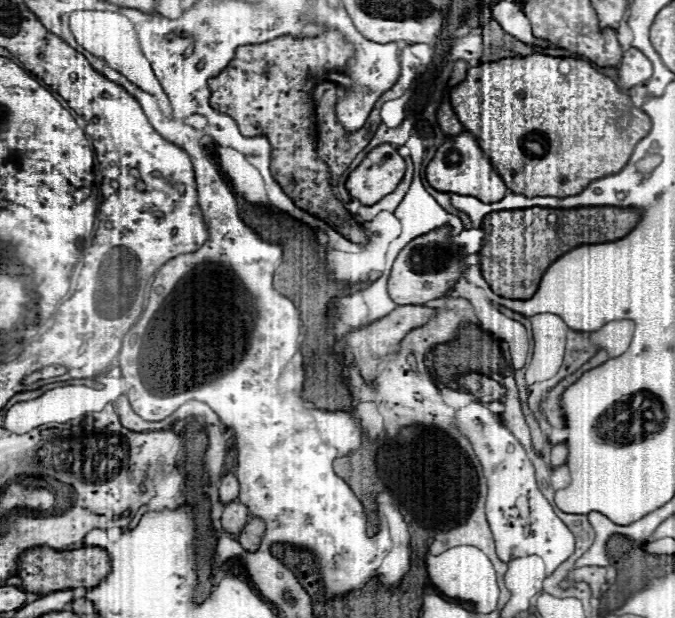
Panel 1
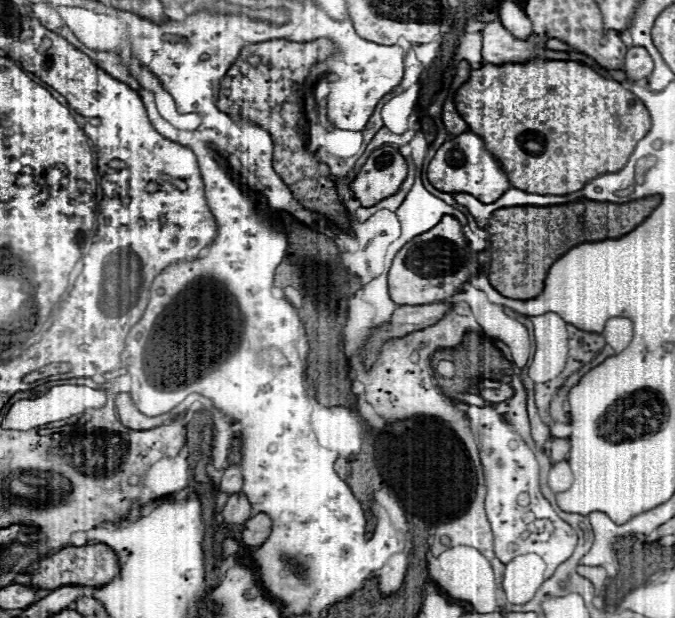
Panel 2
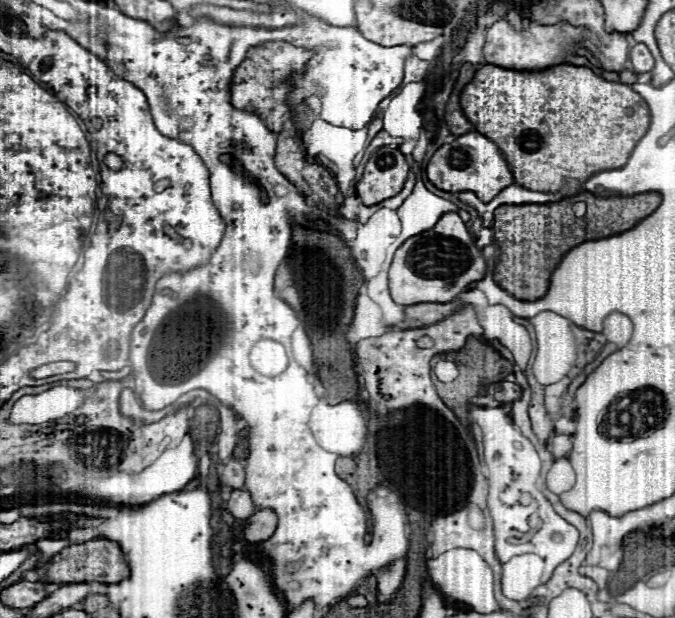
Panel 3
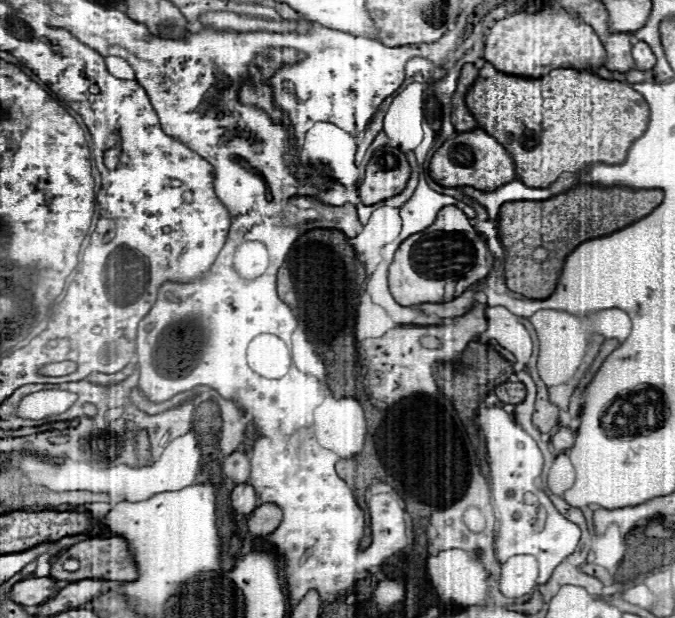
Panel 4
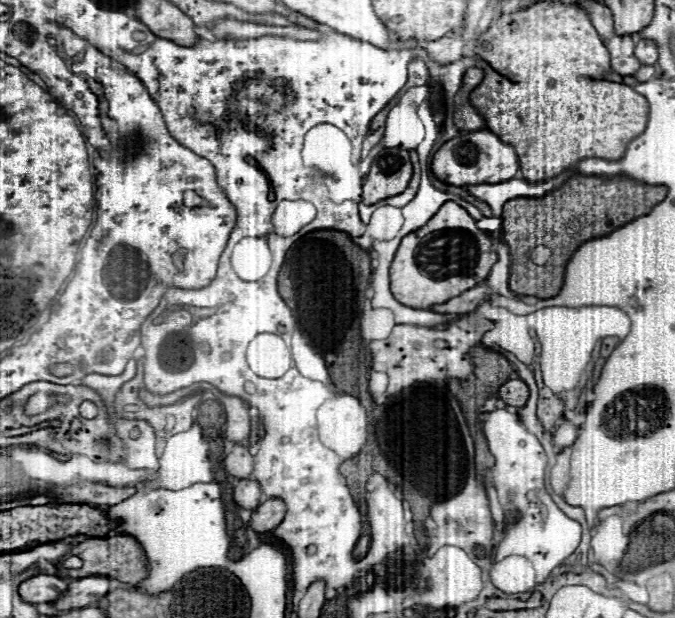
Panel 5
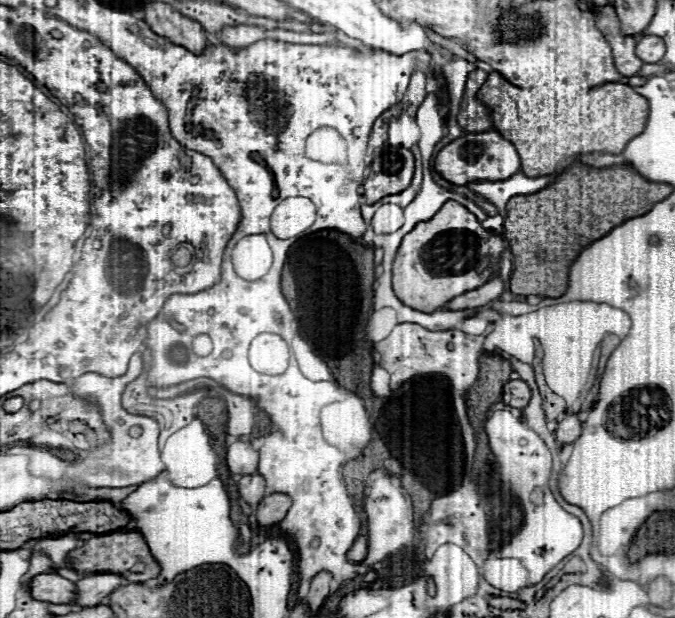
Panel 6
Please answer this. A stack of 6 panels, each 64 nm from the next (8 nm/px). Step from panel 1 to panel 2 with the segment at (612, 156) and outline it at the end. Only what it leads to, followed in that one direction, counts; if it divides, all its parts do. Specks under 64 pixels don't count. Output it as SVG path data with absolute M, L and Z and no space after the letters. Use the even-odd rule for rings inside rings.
M532 60L526 64L486 64L478 70L470 72L470 80L466 84L462 84L456 92L456 108L460 112L460 116L466 120L466 124L470 126L470 130L478 136L484 138L488 150L500 160L504 172L508 174L510 186L512 188L522 188L524 192L542 192L542 194L570 194L570 192L578 192L586 186L586 182L590 182L594 176L606 174L606 172L616 172L620 168L626 166L626 156L630 158L630 154L634 152L638 140L642 140L642 136L646 136L646 132L650 130L650 114L646 112L646 106L642 104L642 100L638 100L628 88L624 88L620 82L616 80L606 80L600 74L596 74L594 69L586 64L578 64L578 62L564 62L564 60Z

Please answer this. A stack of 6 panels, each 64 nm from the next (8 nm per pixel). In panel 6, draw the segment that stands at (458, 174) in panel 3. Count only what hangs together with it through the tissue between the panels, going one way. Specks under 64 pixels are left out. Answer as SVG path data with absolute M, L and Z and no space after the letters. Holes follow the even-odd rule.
M488 130L488 132L480 132L480 134L464 134L460 138L456 138L454 142L450 142L448 146L444 146L436 156L434 168L448 182L452 182L456 186L464 186L470 180L510 178L512 174L516 174L520 170L520 156L506 138L502 138L496 130Z

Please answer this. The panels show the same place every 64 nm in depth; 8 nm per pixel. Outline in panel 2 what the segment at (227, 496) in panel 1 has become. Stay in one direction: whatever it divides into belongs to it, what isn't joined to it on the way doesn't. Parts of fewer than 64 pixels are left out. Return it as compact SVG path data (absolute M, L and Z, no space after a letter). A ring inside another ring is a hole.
M232 464L224 470L224 476L220 480L220 490L226 494L236 494L242 490L242 472L238 464Z

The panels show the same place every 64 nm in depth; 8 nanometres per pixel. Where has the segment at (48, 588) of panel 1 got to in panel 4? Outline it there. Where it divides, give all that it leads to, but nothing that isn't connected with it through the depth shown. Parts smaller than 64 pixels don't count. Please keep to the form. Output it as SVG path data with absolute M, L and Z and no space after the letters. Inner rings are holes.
M112 536L112 538L90 538L84 542L78 542L74 546L70 546L60 558L56 558L52 562L52 570L50 576L56 580L86 580L86 578L96 578L96 580L118 580L118 582L134 582L138 578L138 568L134 562L134 556L128 548L128 542L120 536ZM68 558L78 558L80 560L80 568L76 572L68 572L62 568L62 564Z

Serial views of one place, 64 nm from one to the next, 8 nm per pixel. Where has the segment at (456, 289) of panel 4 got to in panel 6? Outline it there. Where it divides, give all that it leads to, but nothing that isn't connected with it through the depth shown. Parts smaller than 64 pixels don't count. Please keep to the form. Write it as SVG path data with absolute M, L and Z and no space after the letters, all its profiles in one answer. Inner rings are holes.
M448 200L432 220L418 224L404 236L394 260L394 292L414 310L436 312L452 298L486 284L504 250L508 250L508 242L502 234L482 228L480 220L468 208ZM486 254L494 256L492 266L480 274L472 272L472 266Z

